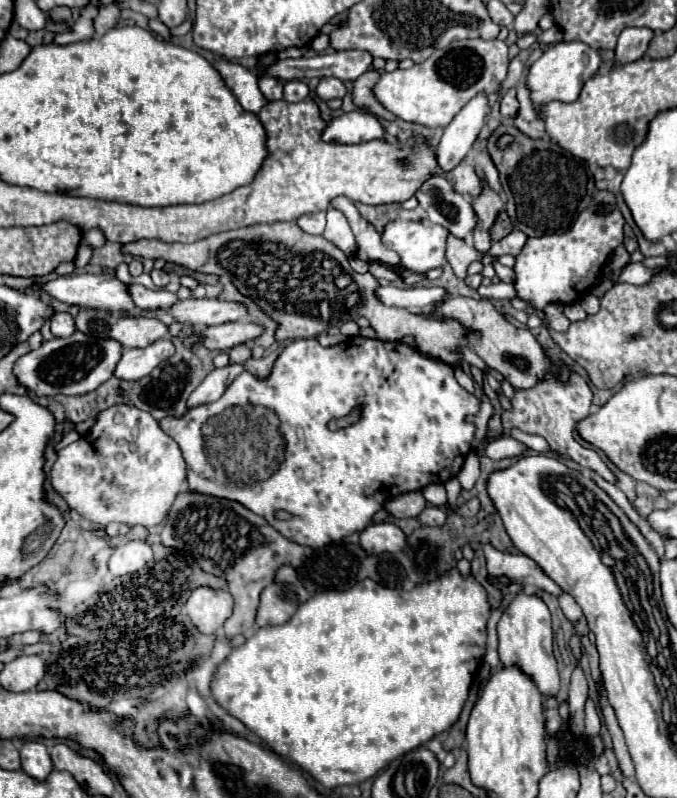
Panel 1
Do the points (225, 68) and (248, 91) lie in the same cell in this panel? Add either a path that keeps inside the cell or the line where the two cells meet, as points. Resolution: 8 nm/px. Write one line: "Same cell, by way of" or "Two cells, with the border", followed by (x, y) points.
Same cell, by way of (239, 74), (251, 82)

